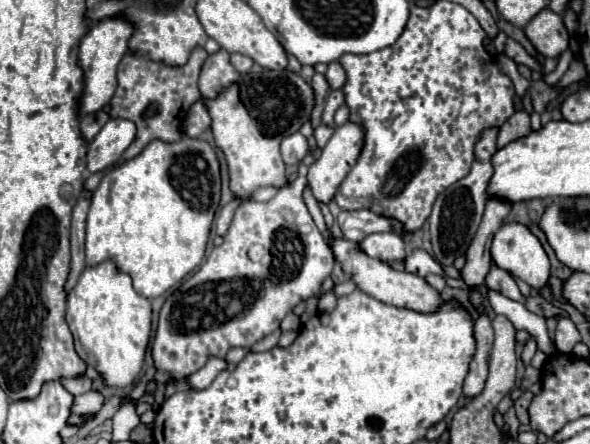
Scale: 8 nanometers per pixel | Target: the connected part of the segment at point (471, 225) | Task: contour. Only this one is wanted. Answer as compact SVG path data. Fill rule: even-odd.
M486 129L480 137L480 141L476 143L474 149L474 165L472 171L456 181L454 185L450 185L444 193L438 195L434 207L432 207L432 215L430 215L430 241L432 241L432 251L434 251L434 259L442 265L448 267L454 263L456 257L462 257L482 221L482 213L484 213L484 203L486 203L486 189L488 189L488 179L492 179L492 155L496 153L496 135L498 129Z

